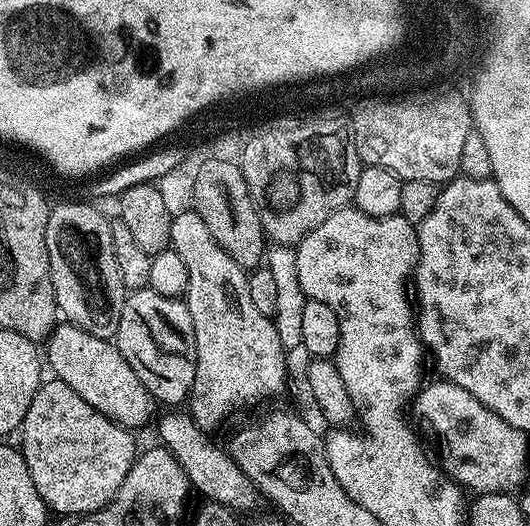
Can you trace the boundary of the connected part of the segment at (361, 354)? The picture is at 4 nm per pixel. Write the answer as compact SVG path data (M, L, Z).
M342 208L334 210L319 228L315 228L302 238L295 247L297 256L297 271L299 272L299 288L303 288L306 299L314 298L331 307L331 312L339 316L339 344L335 355L335 363L339 377L343 380L347 390L361 390L357 398L365 398L365 402L373 402L373 394L365 394L365 390L412 390L415 394L421 389L421 354L423 355L423 343L421 335L415 325L415 306L411 301L411 290L405 287L405 274L412 275L417 264L417 226L400 216L391 218L376 218L367 216L367 212L356 208Z

